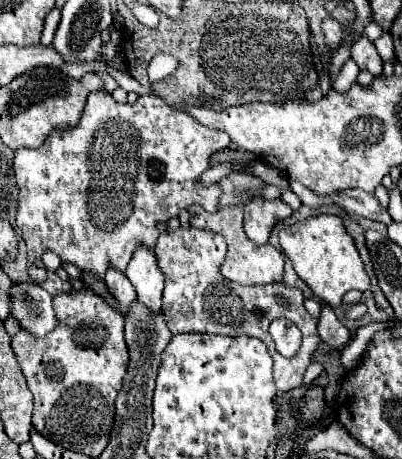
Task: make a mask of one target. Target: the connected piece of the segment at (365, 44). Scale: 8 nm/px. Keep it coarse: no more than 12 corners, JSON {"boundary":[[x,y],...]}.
{"boundary":[[365,35],[353,43],[351,59],[361,71],[383,71],[375,45]]}

